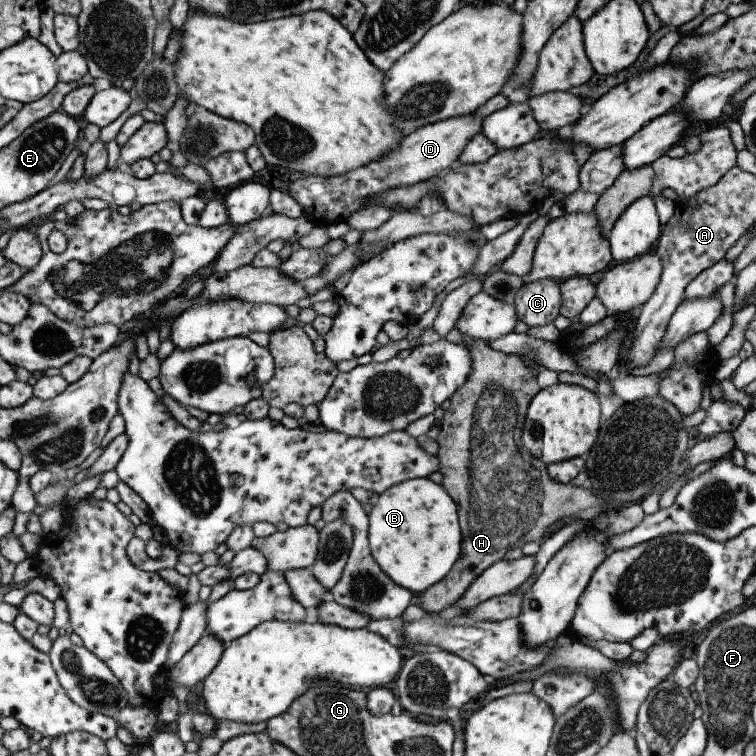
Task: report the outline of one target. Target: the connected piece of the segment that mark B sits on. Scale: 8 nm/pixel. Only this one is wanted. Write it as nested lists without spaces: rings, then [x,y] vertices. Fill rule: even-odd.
[[[413,478],[409,480],[405,480],[400,484],[395,484],[395,486],[391,486],[387,488],[385,492],[374,496],[373,501],[369,505],[369,509],[367,510],[368,514],[368,530],[367,530],[367,543],[369,552],[373,560],[381,571],[397,586],[401,586],[409,592],[413,593],[415,597],[417,597],[421,592],[424,592],[429,586],[436,584],[441,578],[444,578],[451,569],[451,566],[457,561],[457,558],[461,554],[461,536],[459,531],[458,524],[458,515],[456,505],[453,503],[453,500],[445,493],[445,490],[442,488],[440,484],[434,484],[431,480],[427,478]]]

